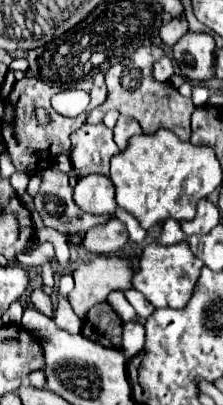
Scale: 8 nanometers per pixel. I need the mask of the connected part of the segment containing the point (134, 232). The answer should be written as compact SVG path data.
M117 206L116 217L125 224L131 243L140 243L146 237L146 230L141 228L140 224L130 213Z

